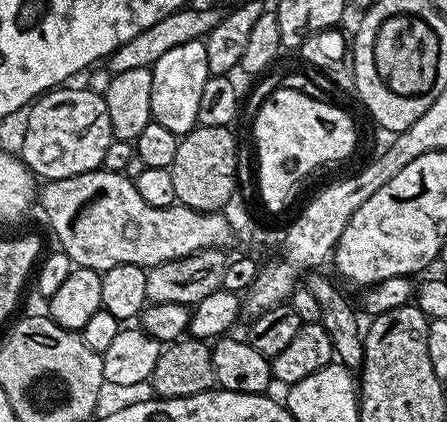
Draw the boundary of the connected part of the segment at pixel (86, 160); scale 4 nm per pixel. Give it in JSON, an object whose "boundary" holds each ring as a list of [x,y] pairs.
{"boundary":[[[74,86],[50,89],[33,101],[25,113],[26,129],[22,132],[20,158],[35,177],[46,182],[101,169],[104,153],[114,139],[106,97],[93,93],[87,86],[70,87]]]}

